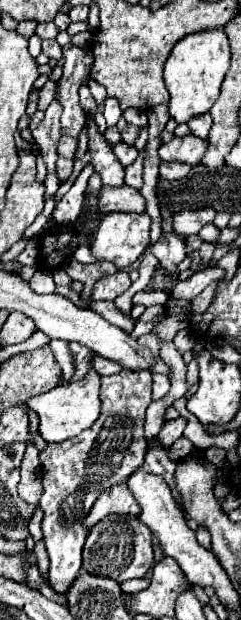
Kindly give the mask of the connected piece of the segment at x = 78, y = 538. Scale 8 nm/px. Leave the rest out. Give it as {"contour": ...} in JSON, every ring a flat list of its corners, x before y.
{"contour":[[123,369,117,375,111,377,101,377,101,415,99,419,85,429,85,433,79,433,77,437,71,437,69,441,63,443,53,443,45,445,39,453,41,461,41,483,43,483,43,495,39,499,39,509,43,511,43,521,41,521,41,531,45,537,45,547,51,559,49,567,49,581,53,581,51,589,59,595,67,593,75,577,79,575,81,569,81,551,83,543,87,537,87,529,83,527,85,517,89,515,95,499,109,489,111,485,123,483,129,479,129,475,143,465,145,457,145,437,143,437,143,423,145,423,145,409,151,403,151,373,133,373]]}

